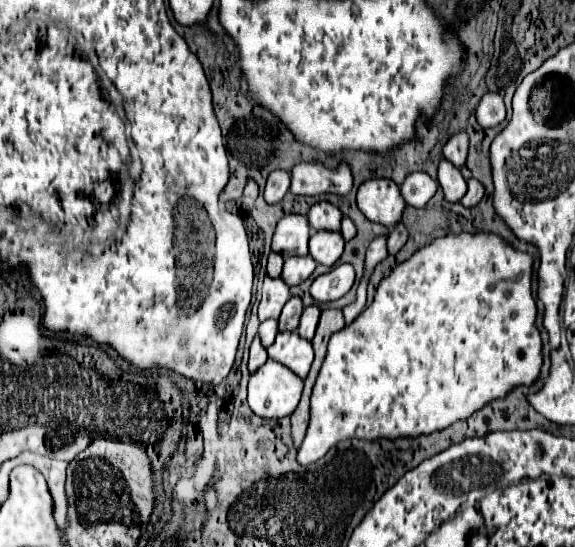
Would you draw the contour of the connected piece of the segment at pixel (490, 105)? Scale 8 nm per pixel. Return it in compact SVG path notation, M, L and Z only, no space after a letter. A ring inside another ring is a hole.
M487 92L475 110L475 118L481 128L499 126L505 120L505 104L503 104L501 96Z

